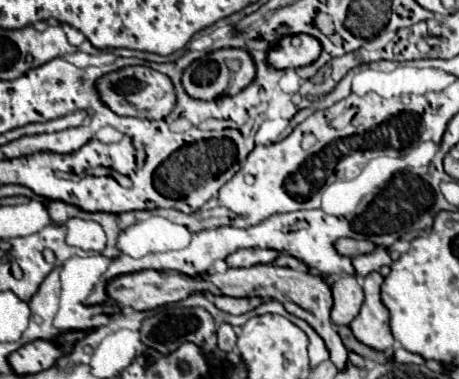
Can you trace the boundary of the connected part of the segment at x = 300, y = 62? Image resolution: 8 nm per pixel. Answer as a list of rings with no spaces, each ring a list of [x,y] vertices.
[[[292,34],[280,38],[268,50],[268,64],[276,70],[296,70],[314,62],[320,56],[320,42],[308,34]]]

